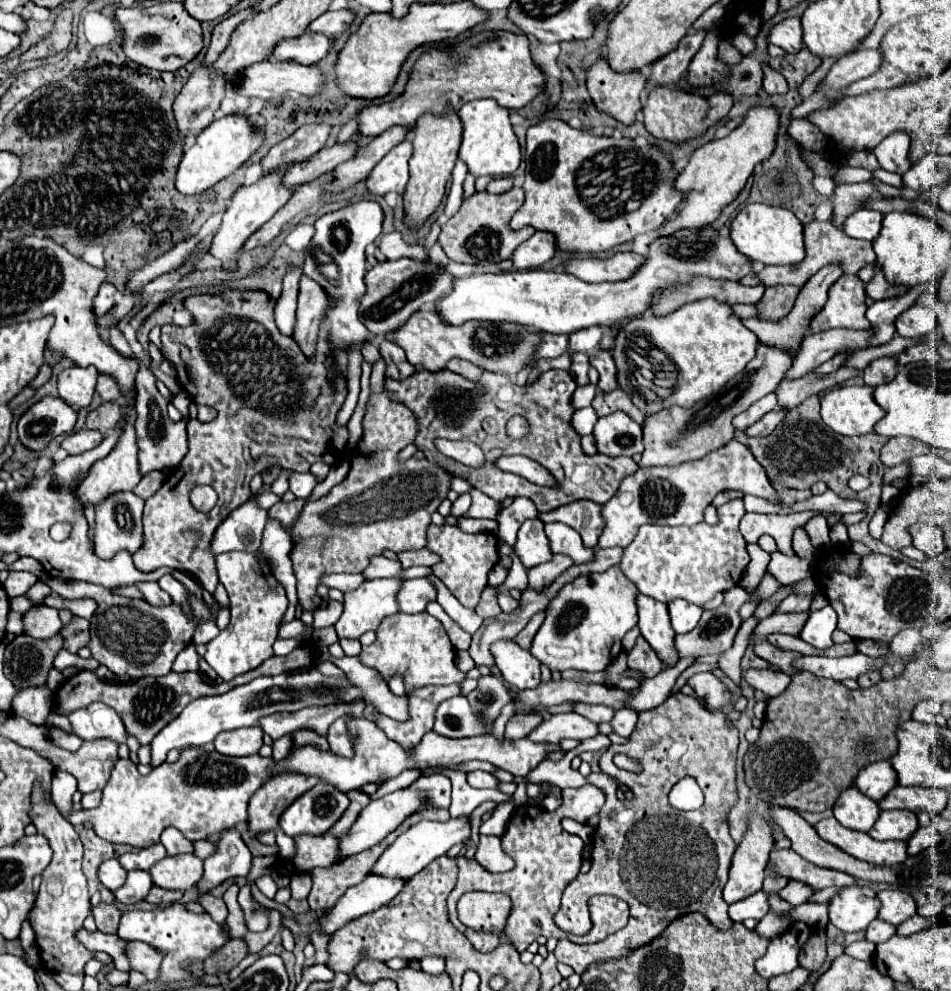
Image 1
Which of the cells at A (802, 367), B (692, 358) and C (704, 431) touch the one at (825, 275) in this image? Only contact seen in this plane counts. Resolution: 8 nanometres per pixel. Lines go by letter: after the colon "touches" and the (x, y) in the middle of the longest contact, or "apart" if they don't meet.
A: touches (800, 345)
B: touches (750, 330)
C: touches (776, 347)

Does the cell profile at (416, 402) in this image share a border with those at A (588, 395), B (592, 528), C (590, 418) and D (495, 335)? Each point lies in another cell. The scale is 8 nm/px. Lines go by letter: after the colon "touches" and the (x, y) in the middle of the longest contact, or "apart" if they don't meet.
A: touches (571, 398)
B: touches (570, 503)
C: touches (572, 425)
D: touches (498, 372)

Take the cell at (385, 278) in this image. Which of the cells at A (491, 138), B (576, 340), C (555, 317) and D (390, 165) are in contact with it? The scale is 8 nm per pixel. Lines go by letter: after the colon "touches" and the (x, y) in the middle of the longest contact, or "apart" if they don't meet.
A: apart
B: apart
C: touches (445, 295)
D: apart

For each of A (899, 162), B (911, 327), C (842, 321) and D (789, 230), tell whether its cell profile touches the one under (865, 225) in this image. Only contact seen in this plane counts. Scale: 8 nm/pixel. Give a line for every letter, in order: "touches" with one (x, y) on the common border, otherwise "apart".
A: apart
B: apart
C: apart
D: apart

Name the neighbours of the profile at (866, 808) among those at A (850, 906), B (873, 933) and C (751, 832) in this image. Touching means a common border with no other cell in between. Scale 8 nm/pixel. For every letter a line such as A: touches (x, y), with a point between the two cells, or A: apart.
A: apart
B: apart
C: apart

